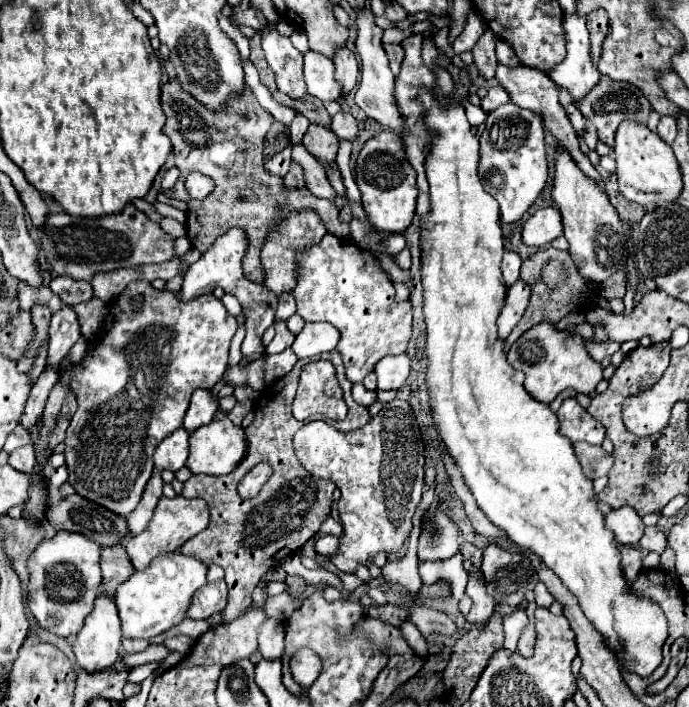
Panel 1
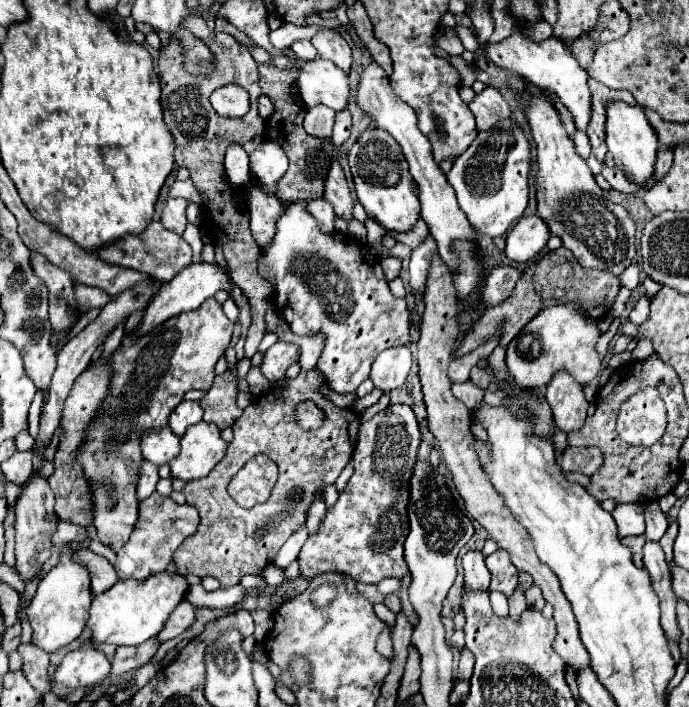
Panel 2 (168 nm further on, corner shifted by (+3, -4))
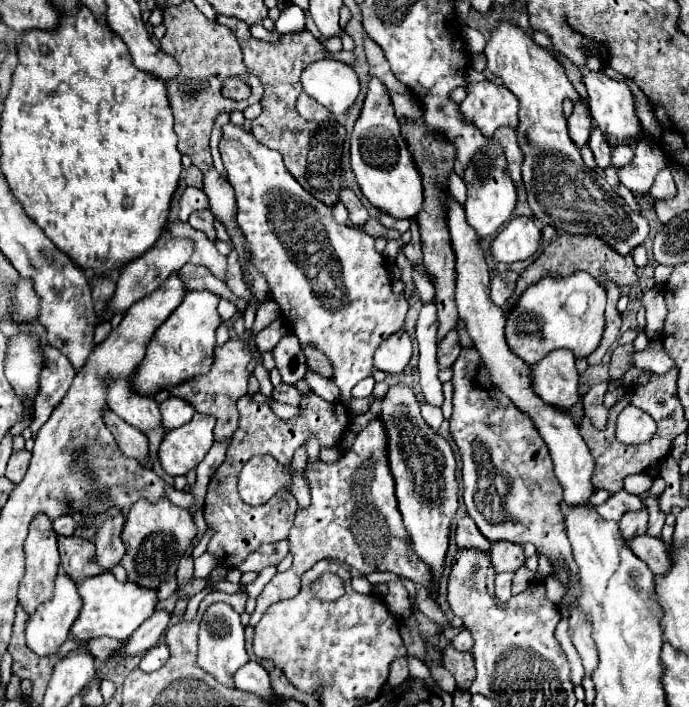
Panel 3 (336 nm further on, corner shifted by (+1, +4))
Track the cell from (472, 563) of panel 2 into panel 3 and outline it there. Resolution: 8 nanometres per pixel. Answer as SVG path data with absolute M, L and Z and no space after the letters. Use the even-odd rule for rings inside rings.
M469 516L457 522L455 540L457 540L457 546L459 548L467 548L467 550L489 552L489 548L491 548L491 542L485 536L481 536L479 528L475 526L475 522Z

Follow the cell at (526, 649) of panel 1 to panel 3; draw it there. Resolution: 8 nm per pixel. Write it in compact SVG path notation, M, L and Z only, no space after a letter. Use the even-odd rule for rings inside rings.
M525 566L519 568L519 572L515 572L515 578L513 578L513 594L521 594L531 582L533 582L535 574L531 570L527 570Z

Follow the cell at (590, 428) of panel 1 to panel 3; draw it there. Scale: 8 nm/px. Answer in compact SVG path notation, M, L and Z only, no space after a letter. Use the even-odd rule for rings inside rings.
M569 350L549 352L541 364L531 366L531 372L535 378L533 388L547 404L569 410L579 402L579 374Z

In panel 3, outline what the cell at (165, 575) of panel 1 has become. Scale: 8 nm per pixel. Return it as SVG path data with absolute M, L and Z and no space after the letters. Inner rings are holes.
M103 572L79 584L79 594L83 598L83 608L75 624L71 626L71 634L79 640L93 640L93 638L115 638L115 640L129 640L129 636L155 612L157 606L157 590L141 588L139 584L119 582L111 572Z

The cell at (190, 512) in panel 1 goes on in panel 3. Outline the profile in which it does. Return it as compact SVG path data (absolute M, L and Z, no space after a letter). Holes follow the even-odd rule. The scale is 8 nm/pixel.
M159 498L155 504L149 500L139 500L129 508L125 522L125 556L121 566L127 570L127 578L143 588L159 588L177 572L179 560L195 534L197 526L187 508L179 508L167 498Z

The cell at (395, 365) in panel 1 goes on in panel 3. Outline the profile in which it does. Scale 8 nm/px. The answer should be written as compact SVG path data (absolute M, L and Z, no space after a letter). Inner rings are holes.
M397 332L389 336L375 352L373 366L387 374L399 374L411 360L411 338L407 332Z

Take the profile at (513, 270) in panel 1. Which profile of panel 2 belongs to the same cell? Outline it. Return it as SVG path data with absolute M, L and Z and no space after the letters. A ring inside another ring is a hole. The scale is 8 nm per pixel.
M497 266L489 272L487 280L485 280L485 290L483 290L483 302L487 306L495 306L501 304L503 300L507 300L507 296L513 292L517 280L519 280L521 272L511 268L511 266Z

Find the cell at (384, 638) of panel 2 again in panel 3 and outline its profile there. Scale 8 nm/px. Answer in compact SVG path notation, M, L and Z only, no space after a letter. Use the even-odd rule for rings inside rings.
M397 658L393 664L391 664L391 670L389 670L389 686L397 686L401 682L405 682L409 678L409 670L407 670L407 660L405 658Z

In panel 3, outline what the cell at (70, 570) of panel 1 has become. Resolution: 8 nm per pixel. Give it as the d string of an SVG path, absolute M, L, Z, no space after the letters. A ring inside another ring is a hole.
M57 574L55 578L55 594L51 600L47 600L45 604L41 604L27 620L27 628L25 628L25 636L27 636L27 646L37 654L37 656L49 656L55 654L57 648L67 640L69 630L73 626L73 622L77 620L79 612L81 612L81 596L77 592L77 584L67 576L67 574Z

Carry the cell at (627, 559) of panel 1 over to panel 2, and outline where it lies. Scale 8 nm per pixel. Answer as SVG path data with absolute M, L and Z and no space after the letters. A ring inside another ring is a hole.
M627 536L627 538L623 538L623 544L631 548L631 552L633 552L633 562L635 562L635 566L639 566L639 568L643 566L641 558L643 558L643 544L645 544L645 542L647 542L645 536Z

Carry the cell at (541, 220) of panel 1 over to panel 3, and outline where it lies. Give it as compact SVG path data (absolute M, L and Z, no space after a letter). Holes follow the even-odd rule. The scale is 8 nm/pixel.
M515 216L493 240L491 254L497 262L513 264L531 258L541 244L541 228L529 216Z

